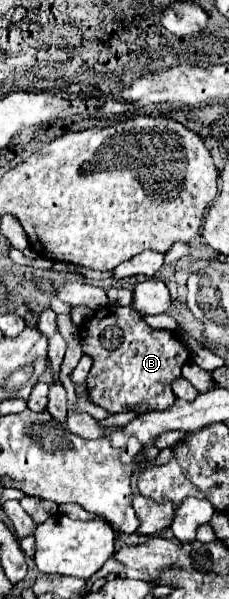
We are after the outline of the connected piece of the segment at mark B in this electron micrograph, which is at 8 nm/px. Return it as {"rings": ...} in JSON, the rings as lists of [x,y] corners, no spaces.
{"rings":[[[110,304],[96,310],[78,330],[84,354],[92,356],[94,364],[86,378],[86,390],[92,402],[116,414],[126,410],[162,410],[174,404],[172,382],[180,378],[182,366],[190,360],[190,350],[174,332],[154,330],[130,306]]]}

